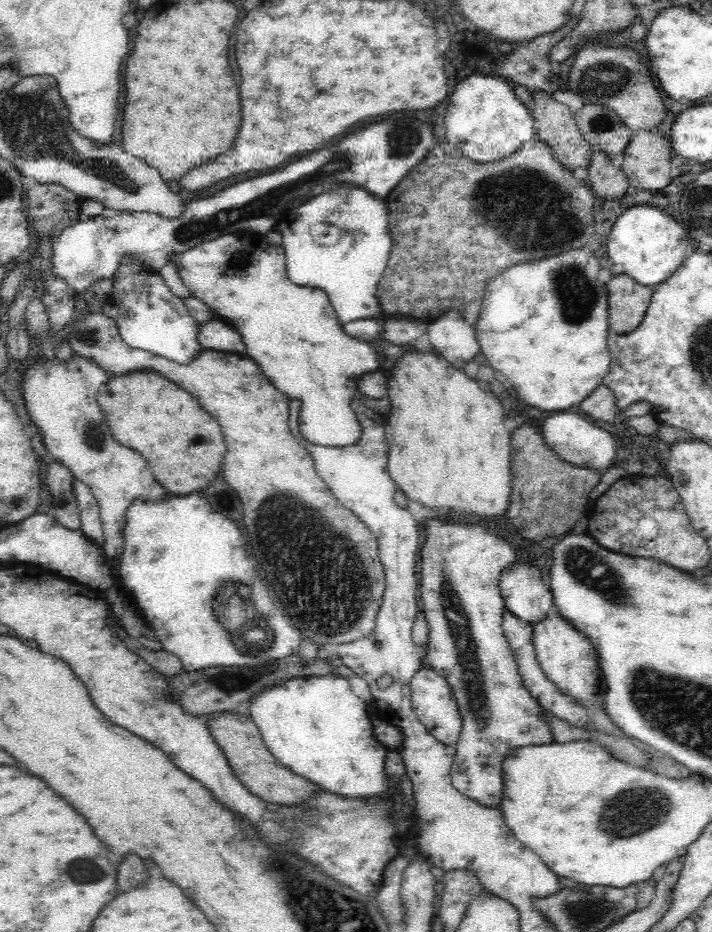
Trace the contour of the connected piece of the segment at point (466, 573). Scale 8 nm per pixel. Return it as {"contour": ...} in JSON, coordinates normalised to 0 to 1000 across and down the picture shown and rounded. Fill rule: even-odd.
{"contour":[[[608,554],[607,556],[600,556],[594,560],[594,572],[597,575],[596,584],[593,584],[593,587],[587,592],[590,593],[590,599],[593,601],[588,623],[594,652],[590,655],[596,656],[596,659],[598,659],[598,665],[601,665],[603,670],[603,685],[598,690],[598,700],[594,704],[596,715],[612,720],[612,723],[617,723],[618,725],[625,725],[625,729],[639,747],[647,769],[650,770],[650,780],[640,799],[640,812],[638,813],[632,837],[636,839],[640,848],[645,848],[657,857],[666,858],[670,863],[677,864],[677,866],[695,866],[697,868],[701,868],[704,857],[706,856],[705,820],[713,807],[719,807],[719,805],[732,802],[774,798],[778,795],[768,773],[764,771],[764,768],[758,767],[760,758],[753,750],[747,749],[747,746],[743,745],[743,740],[736,736],[729,719],[726,718],[725,709],[721,706],[713,686],[704,674],[705,657],[709,652],[709,646],[704,638],[704,633],[701,632],[701,621],[708,609],[711,609],[713,605],[719,605],[725,602],[725,592],[719,590],[716,583],[706,577],[702,577],[695,572],[690,572],[684,567],[680,567],[673,562],[652,562],[650,560],[646,560],[646,562],[635,562],[631,558],[621,558],[619,556]]]}

